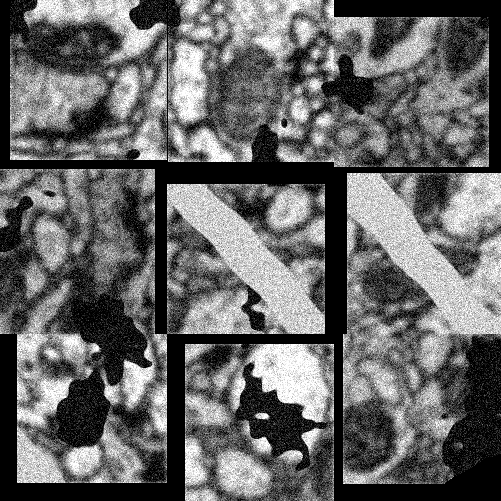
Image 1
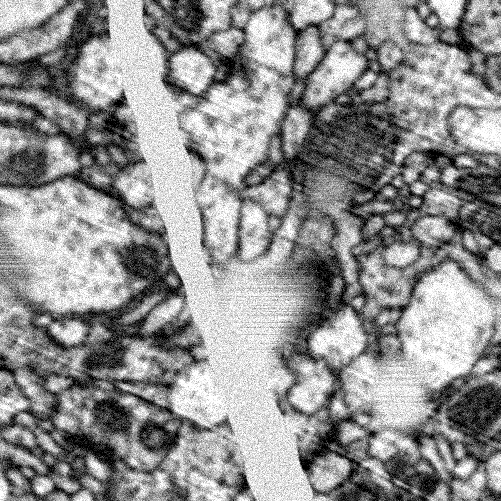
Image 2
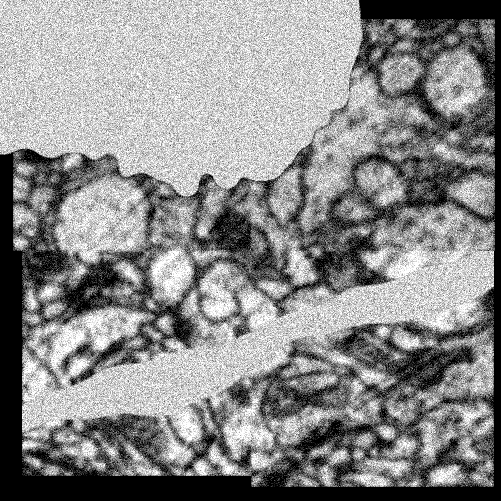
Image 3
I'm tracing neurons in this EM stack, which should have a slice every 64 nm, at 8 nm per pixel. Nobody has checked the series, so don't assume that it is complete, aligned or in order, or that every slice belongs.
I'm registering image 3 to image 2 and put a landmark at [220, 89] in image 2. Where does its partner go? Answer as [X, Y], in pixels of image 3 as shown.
[367, 82]

